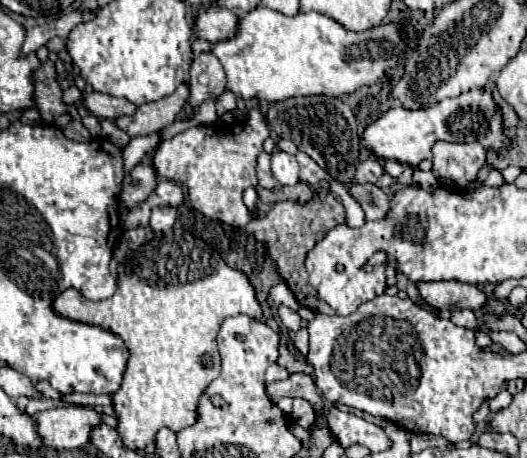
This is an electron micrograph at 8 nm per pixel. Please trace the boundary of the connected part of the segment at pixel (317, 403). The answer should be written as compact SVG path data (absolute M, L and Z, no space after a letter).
M294 373L282 383L270 383L266 391L272 401L278 401L282 397L302 397L302 399L308 399L316 411L324 407L322 397L318 395L318 389L308 373Z

